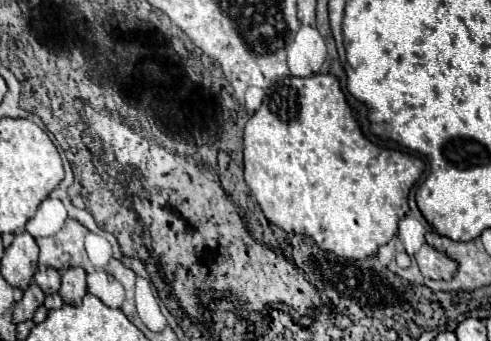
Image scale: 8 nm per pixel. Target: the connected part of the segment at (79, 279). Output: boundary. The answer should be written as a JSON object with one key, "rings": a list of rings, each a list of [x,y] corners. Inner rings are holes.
{"rings":[[[82,268],[62,270],[62,288],[60,296],[64,304],[80,304],[86,294],[86,272]]]}

